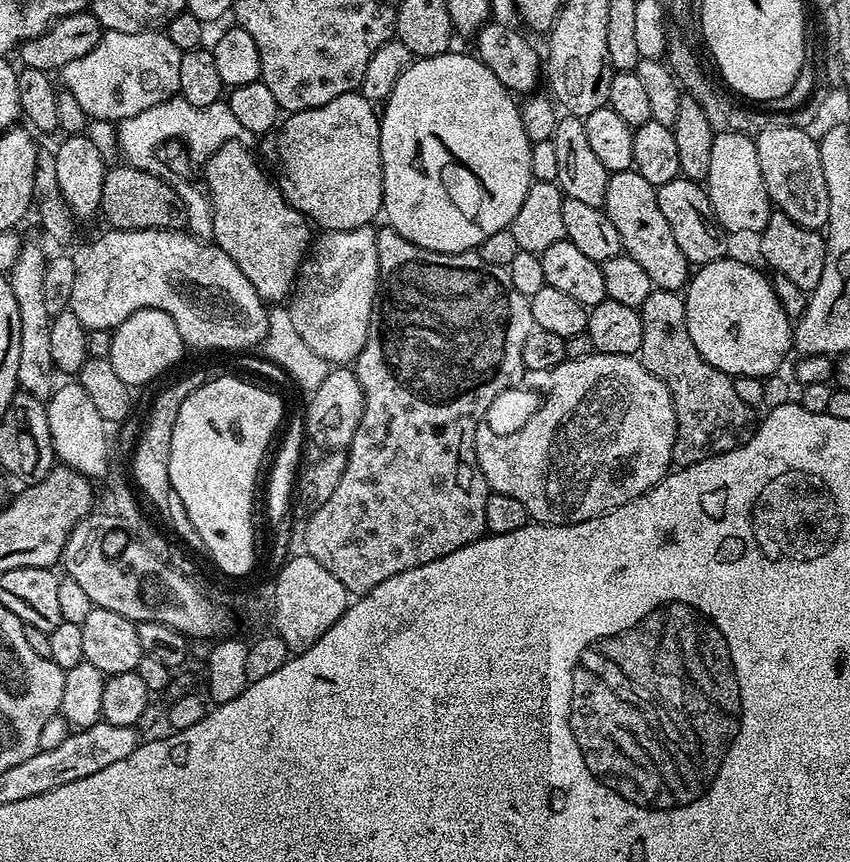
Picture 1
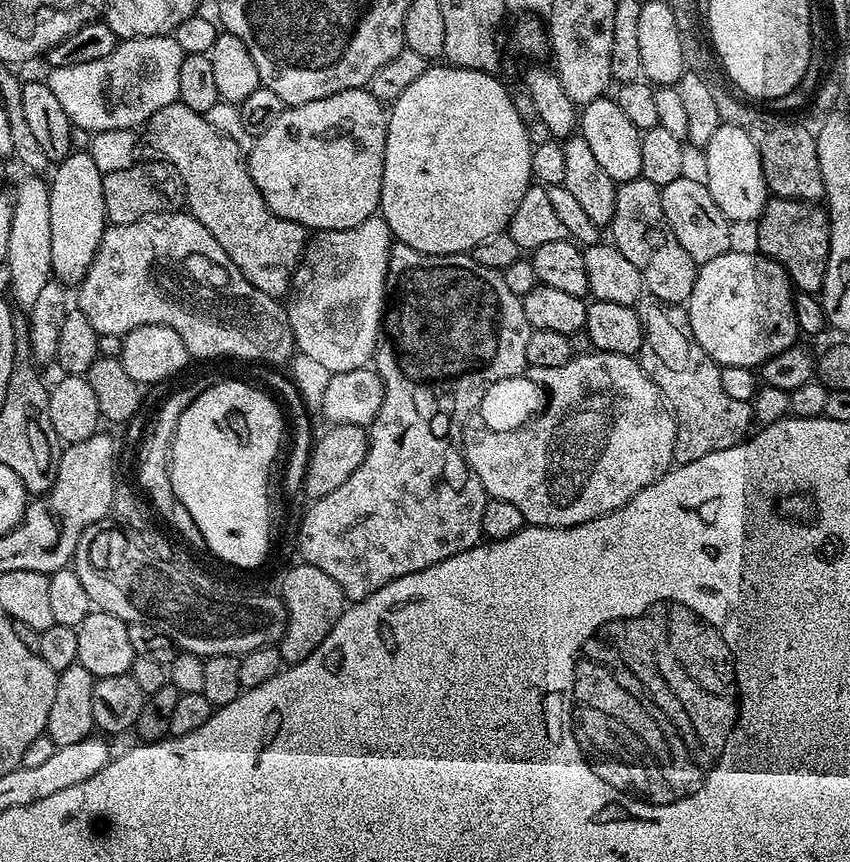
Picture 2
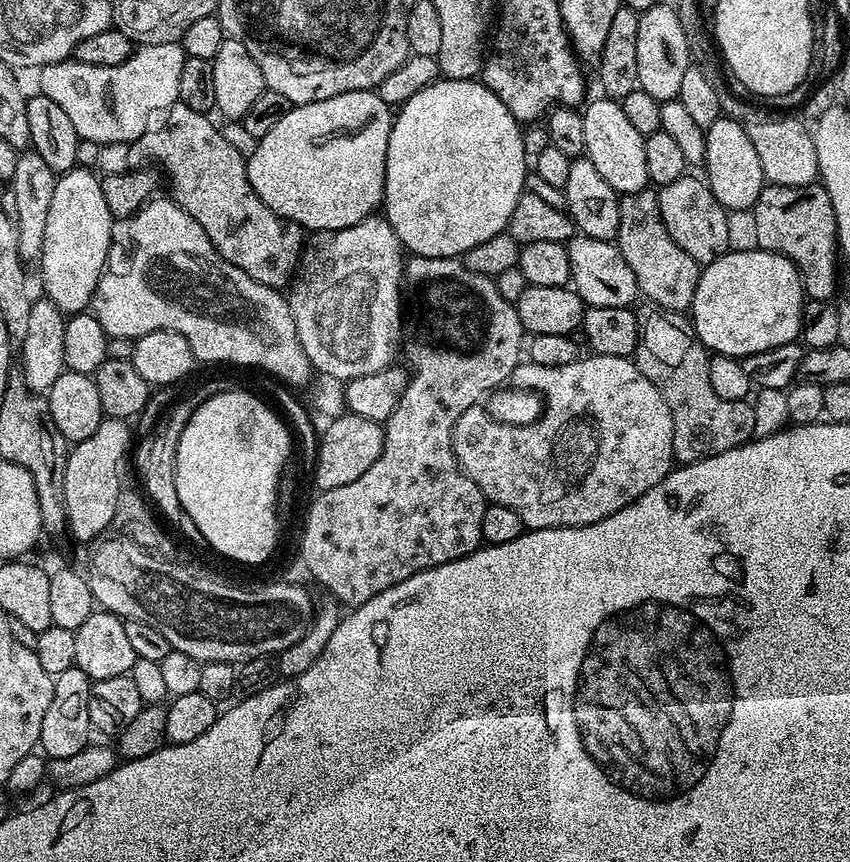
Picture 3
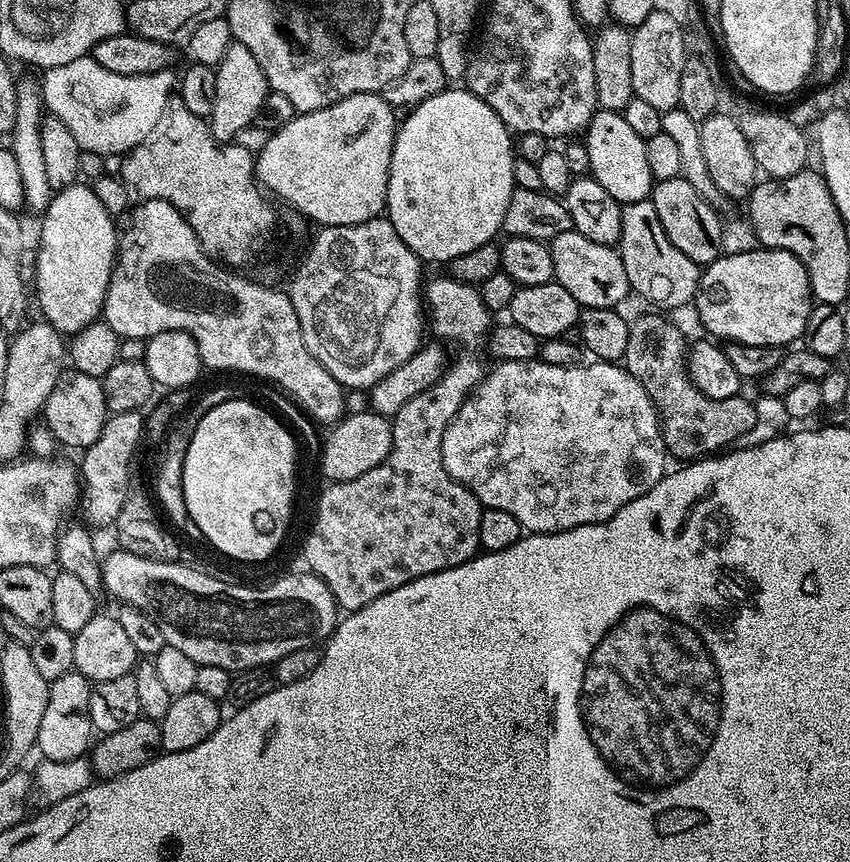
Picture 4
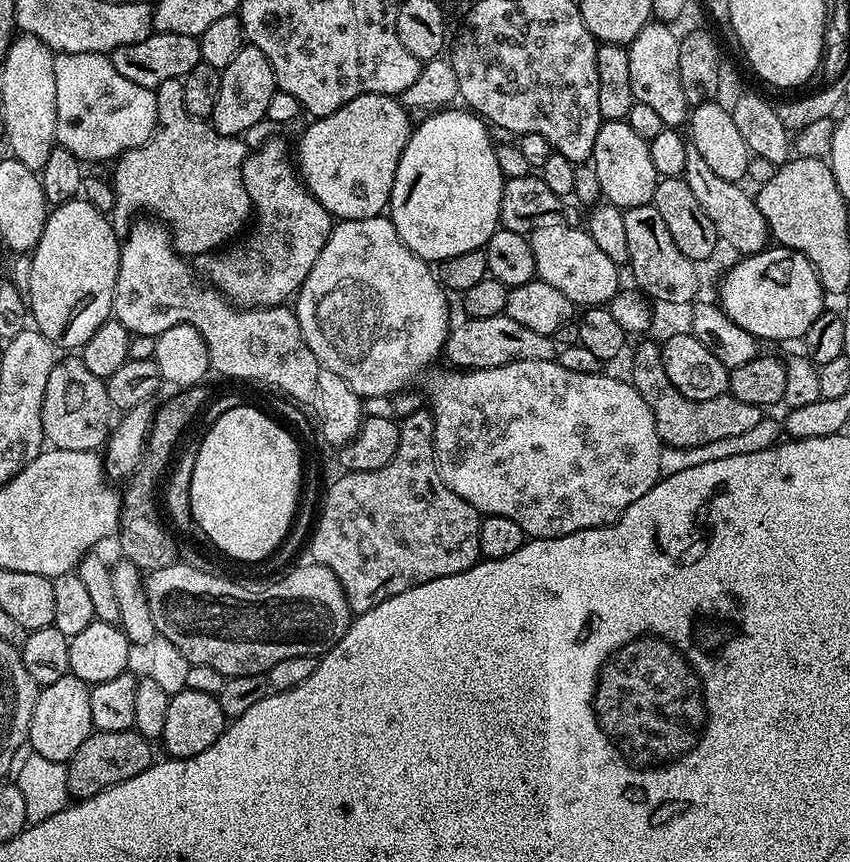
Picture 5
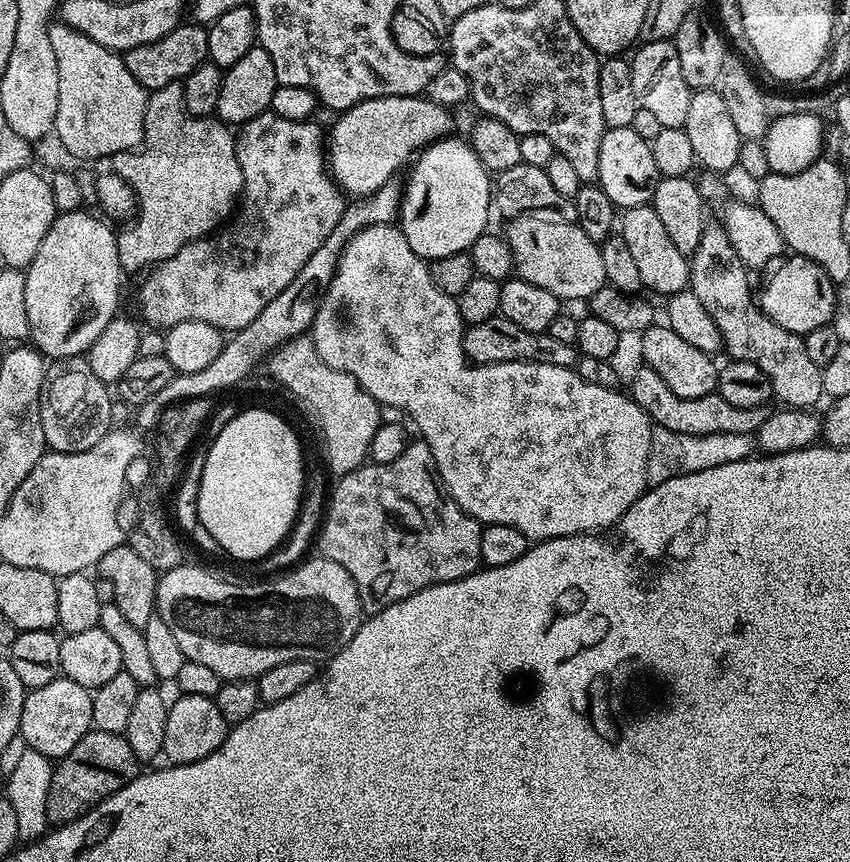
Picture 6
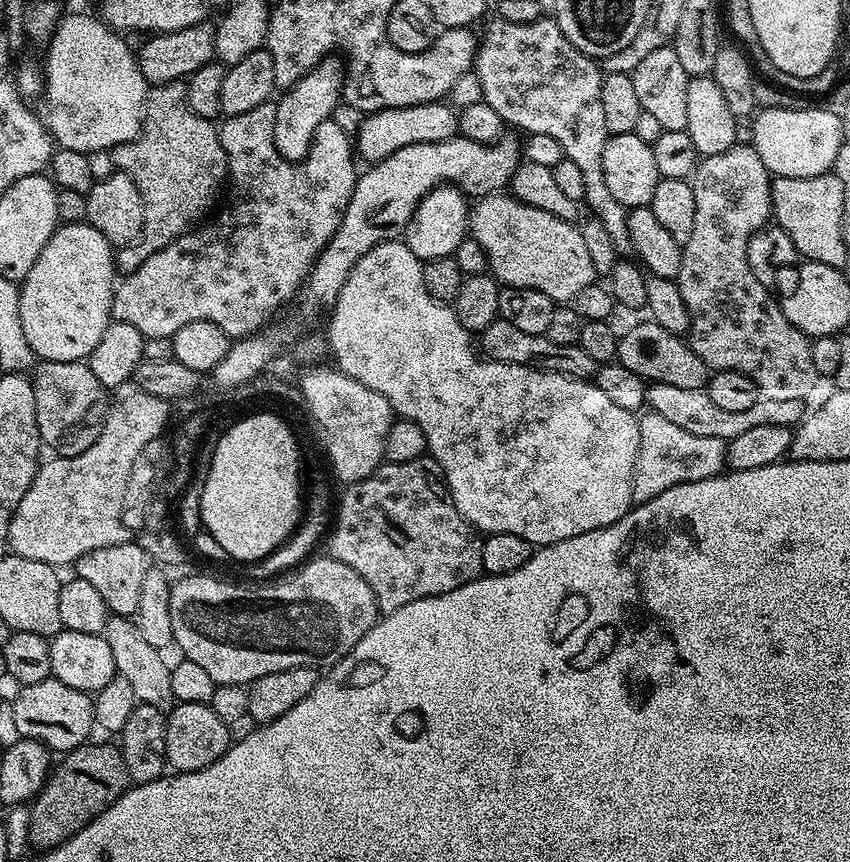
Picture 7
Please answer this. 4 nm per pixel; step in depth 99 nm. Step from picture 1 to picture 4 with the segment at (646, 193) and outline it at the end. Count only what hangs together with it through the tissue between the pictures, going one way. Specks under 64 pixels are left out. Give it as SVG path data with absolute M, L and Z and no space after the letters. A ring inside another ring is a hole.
M651 199L625 204L621 207L620 213L622 214L622 234L618 251L622 258L622 266L626 266L629 289L635 295L637 292L642 299L657 304L657 306L652 306L660 310L680 308L683 304L691 305L695 301L696 291L700 285L701 265L686 258L686 254L682 254L682 250L678 250L678 246L674 246L674 242L670 242L670 238L666 238L666 230L662 230L662 221L658 219L658 213L655 212Z

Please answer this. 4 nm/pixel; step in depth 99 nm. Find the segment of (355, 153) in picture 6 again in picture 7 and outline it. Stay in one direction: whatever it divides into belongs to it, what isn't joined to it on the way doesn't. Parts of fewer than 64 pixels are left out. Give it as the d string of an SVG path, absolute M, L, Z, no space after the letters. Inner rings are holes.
M438 100L419 104L418 106L410 106L409 108L383 108L380 112L367 113L361 120L364 121L361 122L356 136L354 132L354 148L358 153L359 159L361 161L363 161L362 159L368 160L366 162L382 160L394 151L410 145L410 143L446 142L447 139L454 139L460 130L460 117L457 109L447 102Z

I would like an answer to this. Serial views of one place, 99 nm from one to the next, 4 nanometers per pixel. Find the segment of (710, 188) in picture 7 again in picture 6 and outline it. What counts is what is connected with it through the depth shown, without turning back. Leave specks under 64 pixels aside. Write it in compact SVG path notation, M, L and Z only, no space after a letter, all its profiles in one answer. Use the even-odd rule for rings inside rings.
M709 223L701 234L698 248L694 250L688 261L688 288L694 294L694 298L698 298L702 306L706 306L710 318L714 318L714 326L718 326L722 334L723 351L729 352L727 355L731 359L754 362L754 366L758 366L758 370L762 370L762 374L770 378L772 395L777 401L781 400L779 402L781 405L789 408L811 409L816 406L812 404L818 403L824 396L821 365L815 364L810 359L810 354L806 354L803 336L797 332L782 330L782 326L778 326L766 313L760 311L760 305L754 295L754 288L752 292L752 284L748 281L748 276L750 276L749 269L744 267L738 254L734 254L734 246L730 246L730 238L724 227L719 223L717 225Z

